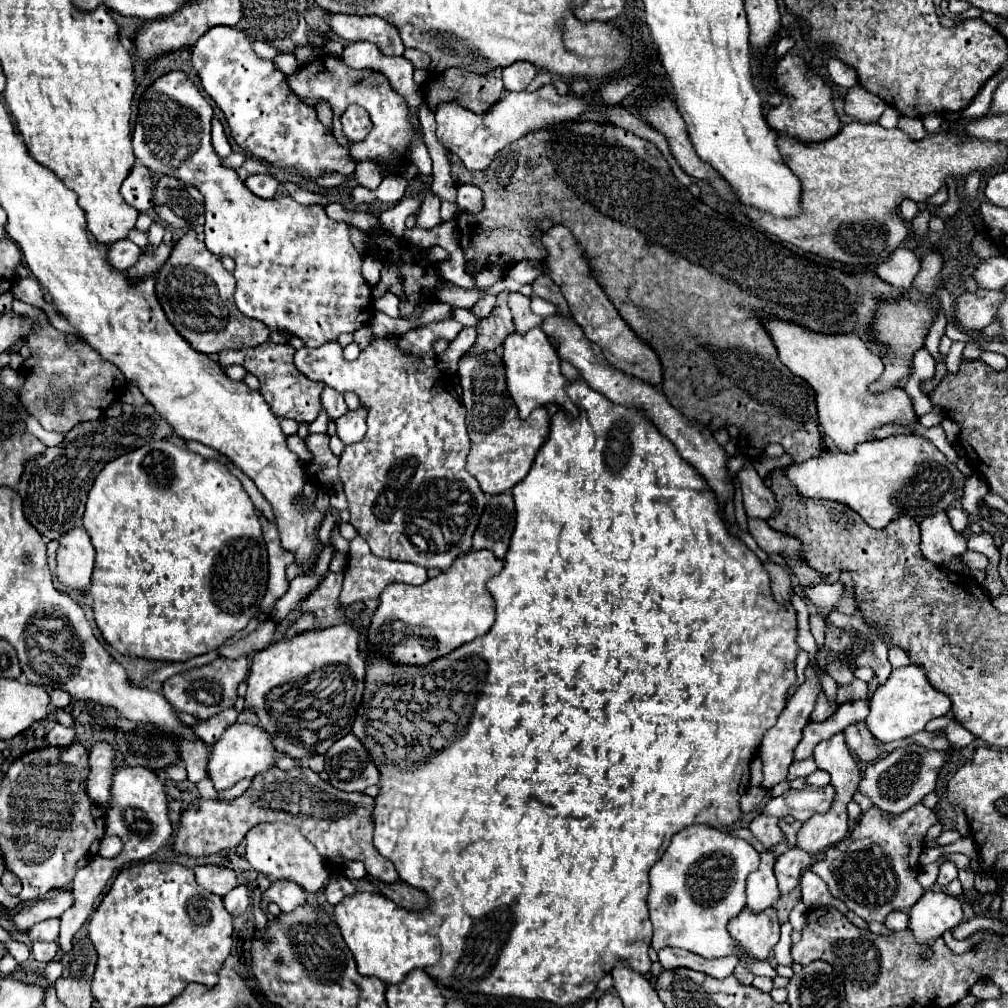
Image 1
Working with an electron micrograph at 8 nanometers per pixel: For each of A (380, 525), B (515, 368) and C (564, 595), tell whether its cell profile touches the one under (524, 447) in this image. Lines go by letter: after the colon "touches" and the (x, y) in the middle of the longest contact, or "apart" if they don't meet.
A: touches (469, 450)
B: touches (507, 386)
C: touches (535, 455)

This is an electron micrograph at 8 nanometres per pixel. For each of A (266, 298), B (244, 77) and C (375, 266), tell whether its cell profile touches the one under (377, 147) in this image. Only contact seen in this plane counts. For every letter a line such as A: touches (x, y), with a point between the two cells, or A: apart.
A: apart
B: touches (296, 93)
C: apart

